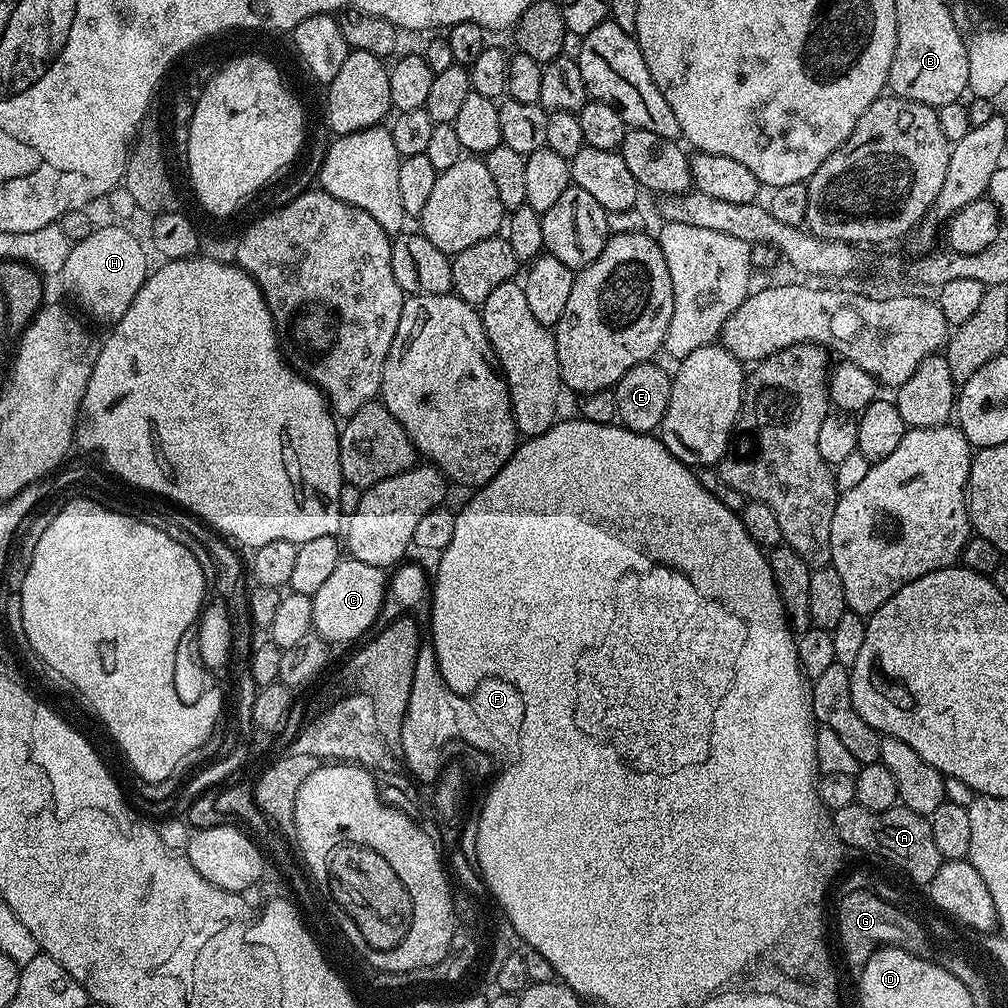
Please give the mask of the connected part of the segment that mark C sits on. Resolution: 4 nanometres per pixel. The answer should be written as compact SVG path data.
M341 558L338 566L334 566L330 579L313 594L312 597L312 626L315 635L328 641L329 645L348 644L356 640L368 627L380 619L380 610L386 604L386 572L378 566L366 566L366 562L358 562L351 558Z

